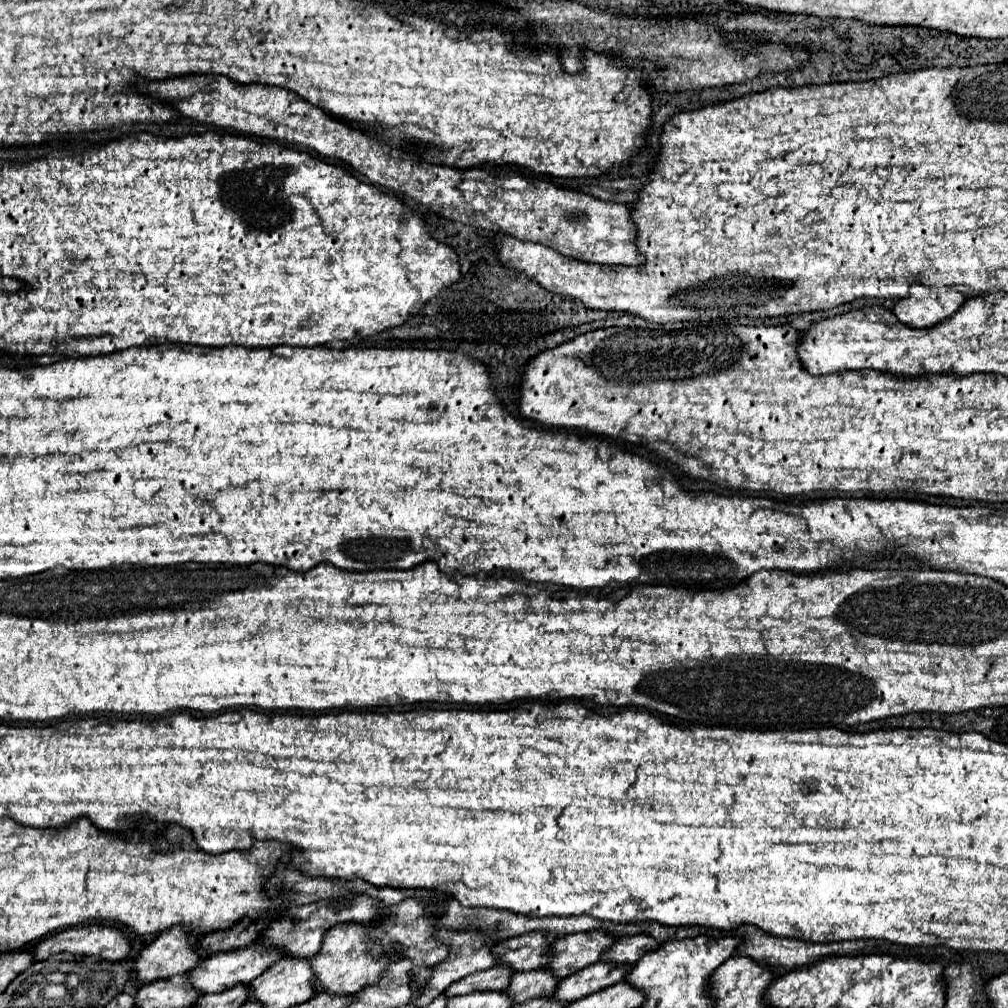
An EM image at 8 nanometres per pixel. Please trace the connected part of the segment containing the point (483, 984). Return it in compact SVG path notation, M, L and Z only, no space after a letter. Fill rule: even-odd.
M493 965L491 969L479 971L477 975L469 975L457 983L451 983L451 987L445 991L449 997L455 995L467 995L473 991L505 991L509 987L509 971L505 967Z

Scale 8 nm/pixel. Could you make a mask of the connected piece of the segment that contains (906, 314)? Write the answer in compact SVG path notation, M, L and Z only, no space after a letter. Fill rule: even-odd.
M913 283L909 295L897 301L895 315L909 327L931 327L953 315L963 301L965 297L955 287L925 287L923 283Z

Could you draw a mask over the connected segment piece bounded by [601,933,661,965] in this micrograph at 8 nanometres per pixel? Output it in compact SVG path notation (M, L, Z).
M637 933L631 937L627 935L627 937L617 939L617 943L601 955L601 961L633 965L633 963L637 963L637 959L641 959L641 955L645 955L645 951L653 951L659 945L661 943L647 933Z

